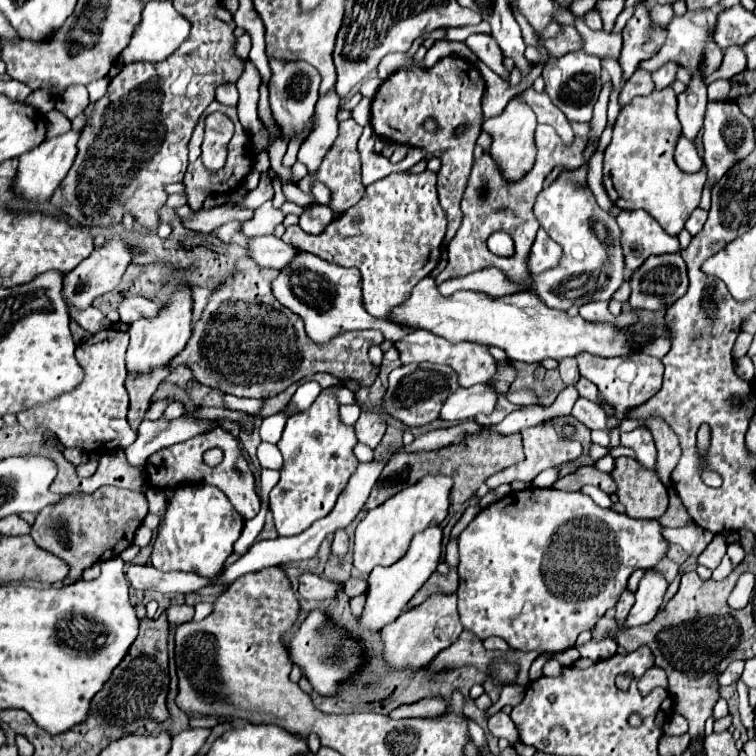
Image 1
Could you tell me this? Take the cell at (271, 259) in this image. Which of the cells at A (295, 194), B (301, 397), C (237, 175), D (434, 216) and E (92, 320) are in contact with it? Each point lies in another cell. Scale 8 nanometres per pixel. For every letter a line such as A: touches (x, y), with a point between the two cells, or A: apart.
A: apart
B: apart
C: apart
D: touches (289, 243)
E: apart

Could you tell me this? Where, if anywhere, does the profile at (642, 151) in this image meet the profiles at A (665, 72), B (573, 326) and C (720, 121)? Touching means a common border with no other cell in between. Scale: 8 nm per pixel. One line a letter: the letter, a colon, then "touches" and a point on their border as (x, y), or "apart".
A: touches (663, 88)
B: apart
C: touches (704, 185)

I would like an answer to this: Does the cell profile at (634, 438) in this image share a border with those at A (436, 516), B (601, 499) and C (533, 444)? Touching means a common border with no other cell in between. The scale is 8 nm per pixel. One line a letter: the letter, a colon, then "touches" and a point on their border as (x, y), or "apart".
A: apart
B: apart
C: apart

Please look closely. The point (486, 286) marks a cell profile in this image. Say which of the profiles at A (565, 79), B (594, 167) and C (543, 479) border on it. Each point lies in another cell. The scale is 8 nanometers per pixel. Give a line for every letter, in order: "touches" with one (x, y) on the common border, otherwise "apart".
A: apart
B: touches (592, 193)
C: apart

